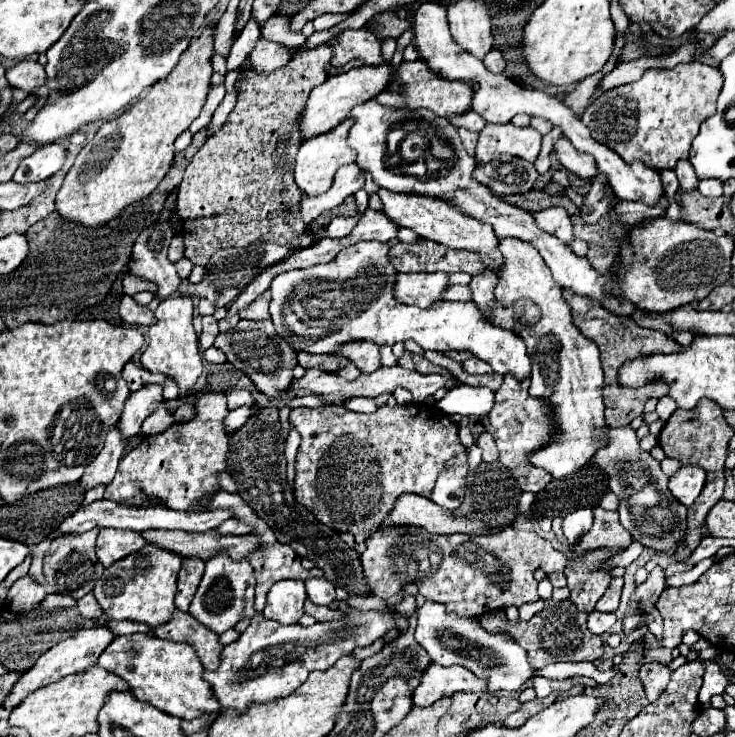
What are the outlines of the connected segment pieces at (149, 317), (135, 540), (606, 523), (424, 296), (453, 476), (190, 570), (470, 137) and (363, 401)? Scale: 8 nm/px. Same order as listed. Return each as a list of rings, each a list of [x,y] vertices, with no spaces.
[[[123,295],[121,305],[119,305],[119,315],[121,315],[121,319],[123,319],[125,323],[129,323],[129,325],[149,327],[149,325],[155,323],[155,315],[153,315],[147,307],[135,303],[133,297],[129,297],[129,295]]]
[[[105,529],[97,537],[97,557],[105,567],[111,567],[117,559],[127,557],[145,545],[145,539],[141,539],[141,533],[137,531]]]
[[[595,507],[593,527],[573,547],[575,555],[571,555],[571,559],[575,559],[579,555],[579,551],[595,551],[595,549],[609,549],[611,551],[609,559],[611,559],[613,555],[627,549],[631,545],[631,541],[633,541],[631,533],[619,523],[617,511],[605,511],[603,507]]]
[[[399,273],[395,295],[399,303],[429,309],[431,305],[443,301],[443,293],[447,291],[447,287],[449,287],[447,273],[417,273],[417,275]]]
[[[467,463],[463,465],[453,465],[453,467],[447,467],[435,481],[435,487],[433,487],[433,493],[431,493],[431,501],[441,505],[443,509],[447,511],[453,511],[457,509],[461,503],[463,503],[463,477],[467,475]]]
[[[185,559],[183,567],[179,571],[179,587],[177,587],[177,597],[175,605],[179,611],[187,611],[191,605],[191,599],[199,587],[199,581],[203,577],[205,563],[201,559]]]
[[[459,129],[463,145],[467,149],[469,155],[475,155],[475,145],[477,145],[477,133],[475,131],[467,131],[467,129]]]
[[[353,397],[353,399],[349,399],[345,403],[345,407],[349,411],[359,411],[359,413],[373,413],[373,411],[377,411],[377,403],[373,399],[369,399],[369,397]]]

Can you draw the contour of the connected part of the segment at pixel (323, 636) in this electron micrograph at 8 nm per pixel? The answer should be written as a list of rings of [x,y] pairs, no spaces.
[[[403,595],[403,599],[381,611],[347,611],[341,619],[331,619],[325,623],[315,623],[311,627],[281,625],[269,621],[257,611],[251,619],[251,625],[241,633],[241,637],[223,649],[221,665],[217,671],[205,671],[203,679],[213,685],[215,697],[221,703],[221,709],[243,711],[249,703],[267,703],[279,697],[289,695],[299,685],[305,683],[311,671],[327,671],[343,655],[353,653],[357,647],[367,647],[377,639],[385,637],[391,629],[399,629],[395,615],[409,619],[417,611],[413,595]]]

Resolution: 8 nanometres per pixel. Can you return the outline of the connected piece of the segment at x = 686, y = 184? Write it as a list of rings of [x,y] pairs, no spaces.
[[[681,161],[681,163],[677,163],[675,173],[677,173],[677,177],[679,177],[679,183],[681,183],[681,189],[683,189],[683,191],[689,193],[689,191],[697,189],[699,179],[697,179],[697,175],[695,175],[695,171],[693,171],[693,167],[691,167],[689,161]]]

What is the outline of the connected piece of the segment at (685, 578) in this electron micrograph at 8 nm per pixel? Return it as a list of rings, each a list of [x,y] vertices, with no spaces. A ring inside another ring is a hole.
[[[710,557],[696,564],[689,571],[675,573],[666,579],[666,587],[680,587],[694,583],[713,563],[715,563],[715,557]]]

